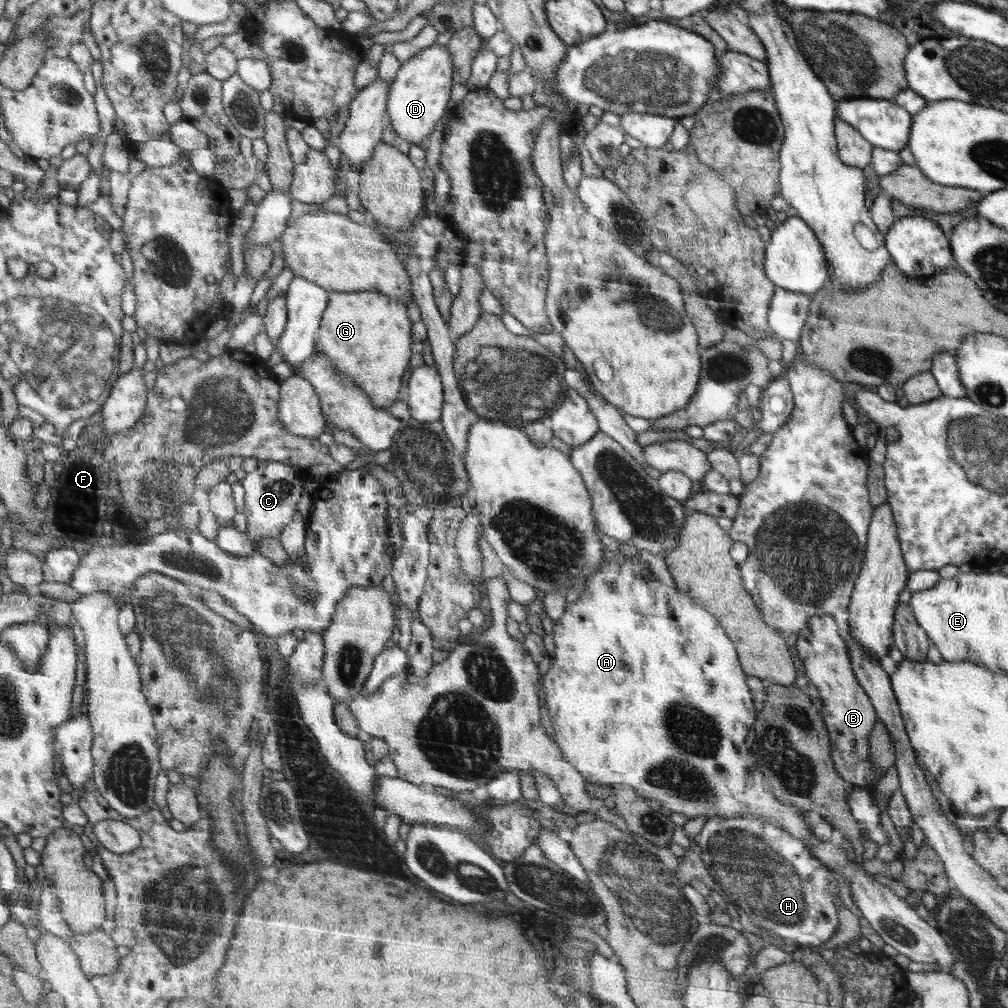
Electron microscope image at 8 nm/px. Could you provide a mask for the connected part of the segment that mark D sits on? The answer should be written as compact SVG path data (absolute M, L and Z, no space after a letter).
M432 44L420 54L404 62L389 85L385 112L391 128L400 139L405 139L411 146L419 146L436 130L446 104L450 100L452 84L452 58L444 45Z

